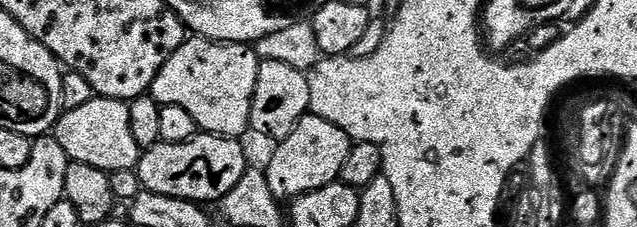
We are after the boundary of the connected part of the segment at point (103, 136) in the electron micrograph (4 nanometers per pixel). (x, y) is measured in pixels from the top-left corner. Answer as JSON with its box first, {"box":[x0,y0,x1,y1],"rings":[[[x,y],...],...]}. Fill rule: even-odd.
{"box":[53,98,141,173],"rings":[[[96,98],[77,110],[63,112],[53,129],[55,141],[65,150],[68,161],[97,166],[105,173],[138,169],[141,149],[133,139],[129,126],[129,103],[125,100]]]}

